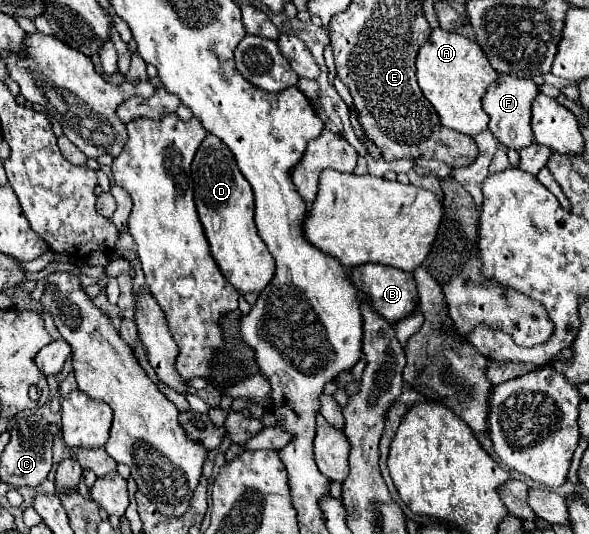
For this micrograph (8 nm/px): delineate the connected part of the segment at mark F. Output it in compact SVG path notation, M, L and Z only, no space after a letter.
M499 75L499 83L489 87L489 91L483 97L483 109L491 117L489 131L493 137L507 149L523 149L529 143L533 143L533 131L531 131L531 101L539 93L533 79L517 79L509 75Z

